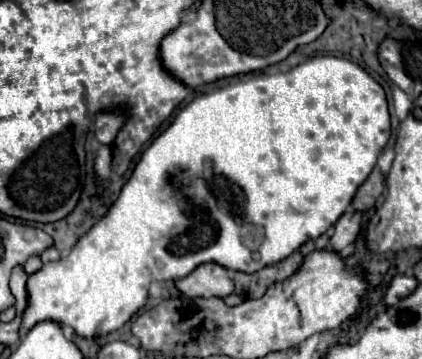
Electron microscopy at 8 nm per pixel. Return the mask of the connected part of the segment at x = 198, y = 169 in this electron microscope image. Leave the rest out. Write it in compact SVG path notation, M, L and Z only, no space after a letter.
M318 53L302 61L294 57L294 67L288 69L286 73L258 75L248 81L240 81L214 92L211 88L198 89L200 87L195 90L197 93L194 101L188 103L176 115L172 125L162 135L158 135L152 141L152 145L142 153L140 161L134 167L132 177L128 179L126 187L122 187L122 193L118 201L110 207L108 215L100 223L96 223L78 241L78 245L74 245L74 249L70 251L66 259L44 263L42 269L38 269L36 273L28 277L28 285L26 285L28 305L22 313L20 335L26 335L28 329L32 329L40 321L56 321L60 325L72 327L78 337L86 337L86 339L104 337L112 331L118 331L122 325L126 325L132 319L132 315L146 303L146 289L148 289L148 283L154 279L164 281L164 279L186 277L202 263L218 263L230 271L256 273L268 265L276 265L276 261L284 261L284 257L292 255L308 239L316 239L322 233L326 233L340 219L340 215L350 207L352 197L356 195L358 187L366 181L366 177L374 169L378 155L382 153L384 145L390 139L390 113L388 113L388 101L386 101L384 89L362 67L342 57L318 55Z

